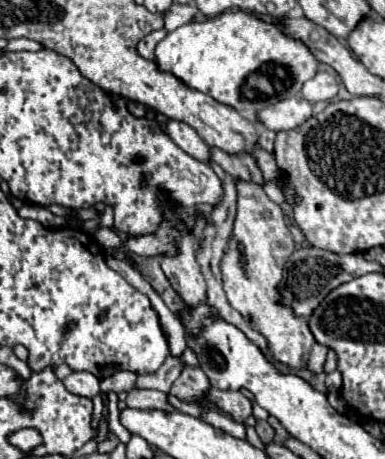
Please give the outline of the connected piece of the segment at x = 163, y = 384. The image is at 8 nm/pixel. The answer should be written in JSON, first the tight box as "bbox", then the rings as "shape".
{"bbox":[135,351,197,393],"shape":[[[185,351],[181,357],[167,357],[165,363],[155,373],[139,375],[135,387],[137,389],[157,389],[157,391],[169,393],[173,381],[181,375],[181,369],[185,365],[197,365],[195,355],[191,355],[191,351]]]}

